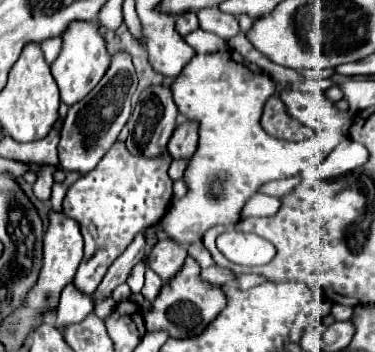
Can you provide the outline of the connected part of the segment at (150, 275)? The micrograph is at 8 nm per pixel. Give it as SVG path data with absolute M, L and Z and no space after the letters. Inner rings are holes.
M146 269L145 281L141 290L144 298L152 302L159 294L162 285L161 278L152 269Z

